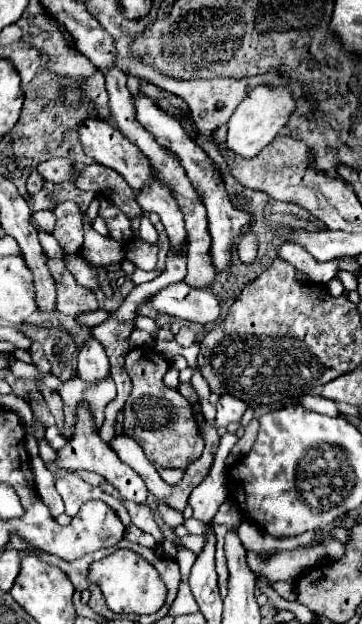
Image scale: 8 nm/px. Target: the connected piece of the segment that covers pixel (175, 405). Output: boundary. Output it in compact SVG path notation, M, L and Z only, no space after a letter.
M136 347L126 355L126 371L132 379L132 397L126 401L122 425L124 433L144 449L150 463L186 471L188 465L202 455L204 439L198 431L192 405L176 389L164 385L164 373L169 367L168 361L152 347Z

